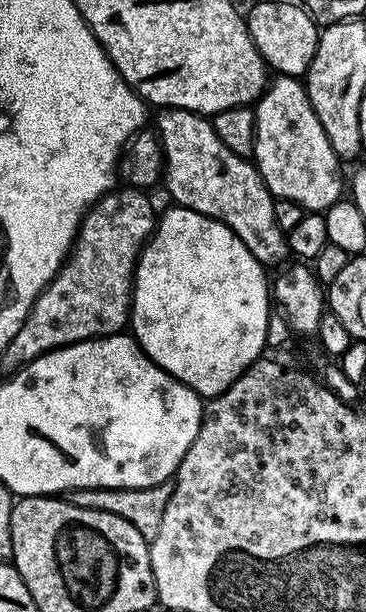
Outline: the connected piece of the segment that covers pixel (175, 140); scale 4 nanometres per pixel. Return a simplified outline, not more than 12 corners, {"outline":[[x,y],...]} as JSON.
{"outline":[[211,119],[154,123],[171,203],[226,225],[265,266],[289,259],[275,199]]}

